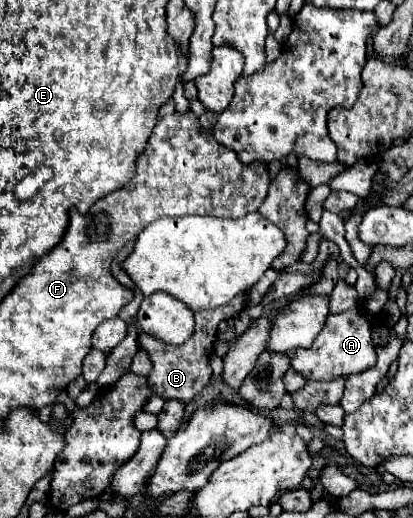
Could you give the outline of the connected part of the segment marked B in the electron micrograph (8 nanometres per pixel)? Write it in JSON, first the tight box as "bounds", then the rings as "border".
{"bounds":[138,309,226,403],"border":[[[204,309],[200,313],[196,313],[196,329],[194,335],[180,347],[174,345],[164,345],[164,341],[156,341],[154,337],[148,337],[148,333],[140,333],[138,335],[138,347],[146,349],[154,369],[148,375],[148,383],[150,387],[154,387],[156,395],[164,397],[164,399],[180,399],[184,403],[192,401],[192,397],[196,393],[200,393],[210,377],[212,377],[212,367],[208,363],[210,353],[214,351],[214,343],[216,343],[216,331],[218,331],[218,323],[224,321],[220,317],[224,317],[226,313],[218,311],[218,309]]]}

